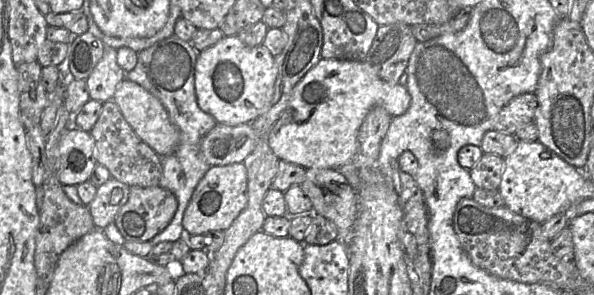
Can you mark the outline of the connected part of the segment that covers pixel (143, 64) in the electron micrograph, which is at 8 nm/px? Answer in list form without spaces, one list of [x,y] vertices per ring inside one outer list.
[[[174,34],[137,53],[137,64],[133,70],[126,72],[126,79],[139,84],[156,96],[163,103],[171,120],[180,131],[180,142],[177,149],[161,159],[163,173],[159,182],[159,186],[168,189],[176,196],[178,207],[171,223],[150,241],[155,246],[160,242],[175,242],[181,237],[186,237],[183,227],[184,212],[195,188],[211,167],[202,155],[200,142],[217,121],[212,115],[203,111],[197,103],[195,67],[198,52],[191,42],[184,41]]]

